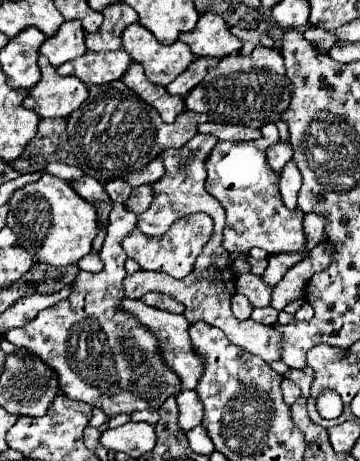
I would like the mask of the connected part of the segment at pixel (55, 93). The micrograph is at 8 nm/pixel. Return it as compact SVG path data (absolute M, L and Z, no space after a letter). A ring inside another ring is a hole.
M38 57L38 65L42 71L40 83L28 93L24 107L36 111L44 117L68 117L74 109L78 109L88 99L88 87L76 81L76 77L62 77L56 69L46 61L46 57Z

